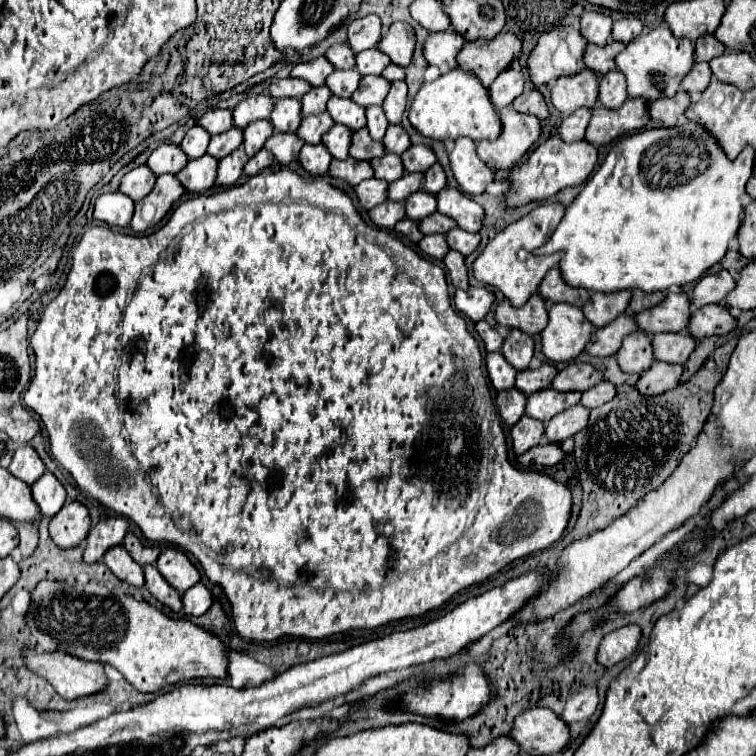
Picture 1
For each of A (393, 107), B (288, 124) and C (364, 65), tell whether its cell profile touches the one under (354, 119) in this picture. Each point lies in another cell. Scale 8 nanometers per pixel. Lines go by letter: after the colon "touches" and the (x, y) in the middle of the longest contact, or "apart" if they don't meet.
A: apart
B: apart
C: apart

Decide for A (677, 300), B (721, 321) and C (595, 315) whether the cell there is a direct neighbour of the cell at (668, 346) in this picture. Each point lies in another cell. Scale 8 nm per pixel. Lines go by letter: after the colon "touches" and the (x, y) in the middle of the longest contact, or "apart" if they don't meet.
A: touches (670, 332)
B: touches (692, 334)
C: apart

